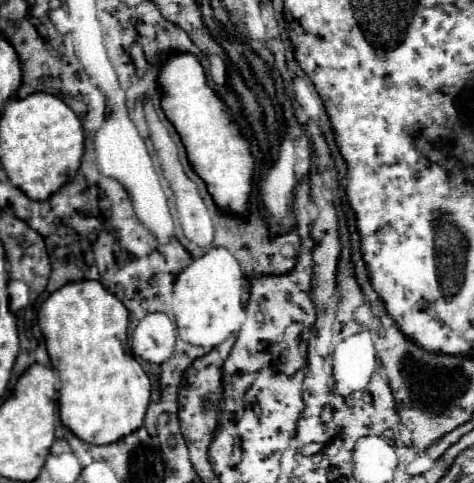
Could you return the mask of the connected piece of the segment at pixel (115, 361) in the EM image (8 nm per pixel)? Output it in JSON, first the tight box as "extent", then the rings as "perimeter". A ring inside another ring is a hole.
{"extent":[37,281,151,445],"perimeter":[[[97,281],[67,283],[37,313],[47,351],[61,379],[61,423],[81,441],[109,445],[143,425],[151,381],[129,349],[129,313],[125,305]]]}

